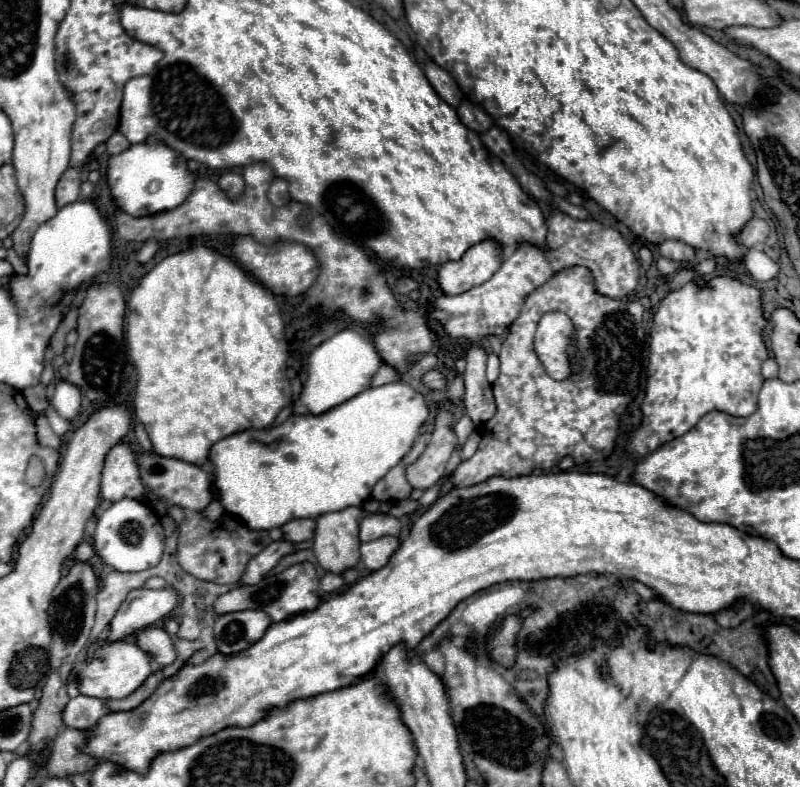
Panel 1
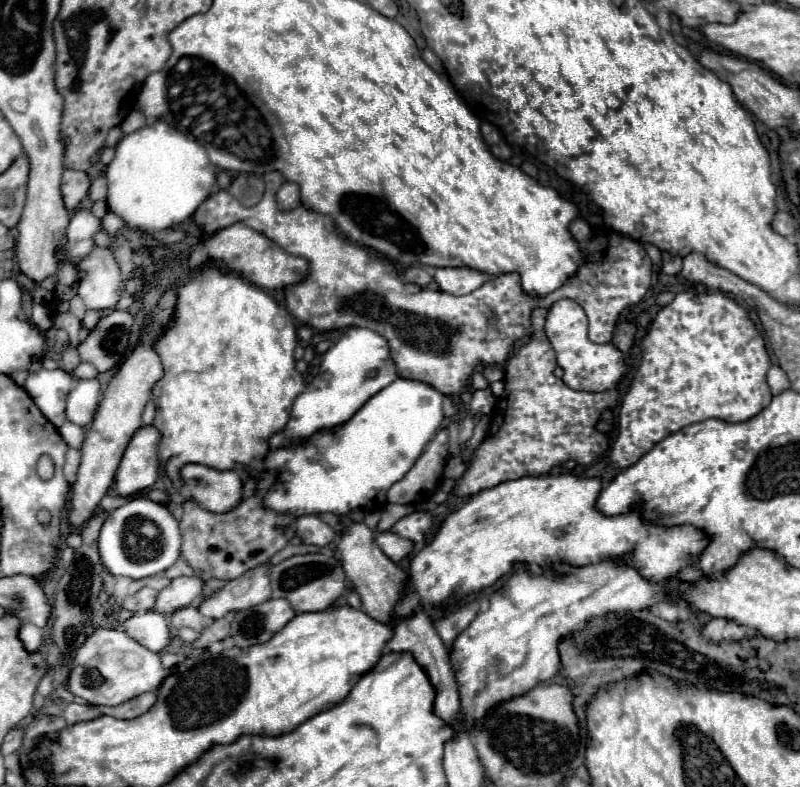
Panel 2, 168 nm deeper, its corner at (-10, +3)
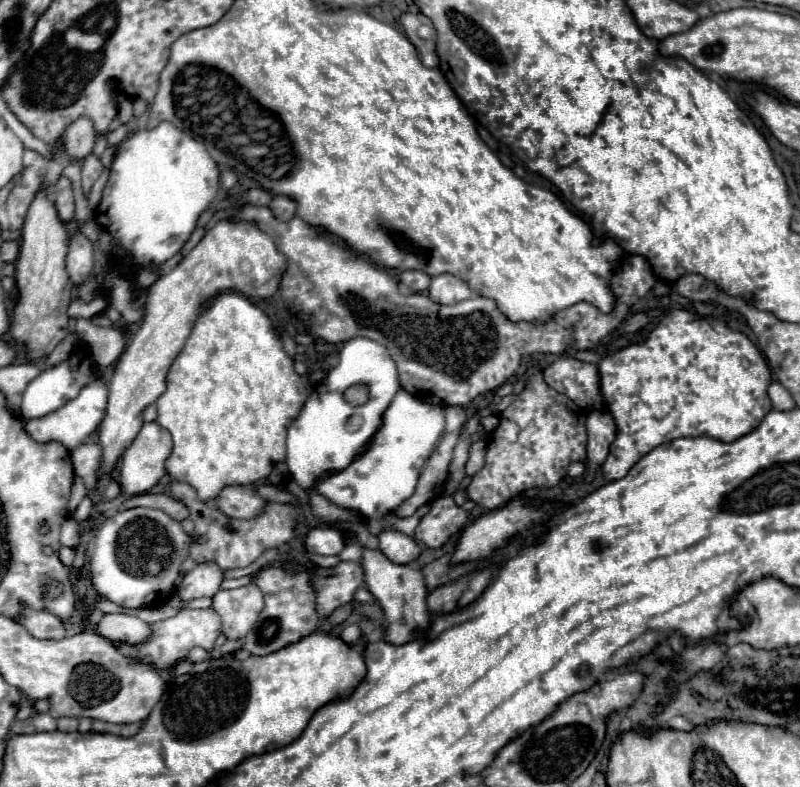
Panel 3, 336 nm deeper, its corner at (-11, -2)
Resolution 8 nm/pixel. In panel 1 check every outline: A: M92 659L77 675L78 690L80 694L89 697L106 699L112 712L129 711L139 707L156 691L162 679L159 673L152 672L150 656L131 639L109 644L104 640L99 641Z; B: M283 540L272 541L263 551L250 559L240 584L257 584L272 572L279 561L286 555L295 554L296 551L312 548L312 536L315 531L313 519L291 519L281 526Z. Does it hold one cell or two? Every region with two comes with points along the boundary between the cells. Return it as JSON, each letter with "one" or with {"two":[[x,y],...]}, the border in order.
{"A":{"two":[[152,672],[129,694],[121,698],[110,698],[107,701]]},"B":{"two":[[283,540],[286,539],[292,542],[310,541]]}}

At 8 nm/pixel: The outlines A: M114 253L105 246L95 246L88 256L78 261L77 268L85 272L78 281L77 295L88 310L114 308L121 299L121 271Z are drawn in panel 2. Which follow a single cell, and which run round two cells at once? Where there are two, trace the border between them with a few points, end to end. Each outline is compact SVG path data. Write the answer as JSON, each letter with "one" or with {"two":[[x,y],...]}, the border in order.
{"A":"one"}

